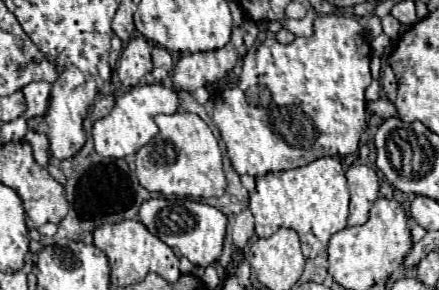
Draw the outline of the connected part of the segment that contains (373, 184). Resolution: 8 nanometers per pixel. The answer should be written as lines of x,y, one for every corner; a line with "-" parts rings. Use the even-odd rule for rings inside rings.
352,165
346,171
350,189
350,219
348,225
362,225
368,221
368,211
378,197
380,179
374,169
366,165

